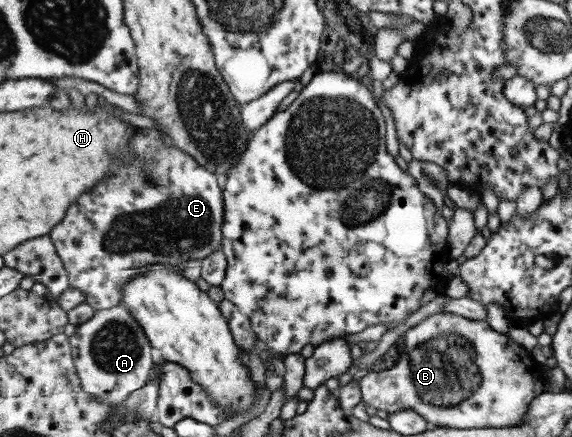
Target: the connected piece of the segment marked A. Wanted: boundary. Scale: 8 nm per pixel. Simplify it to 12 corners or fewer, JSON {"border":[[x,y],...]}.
{"border":[[123,305],[70,342],[82,389],[123,404],[157,364]]}

